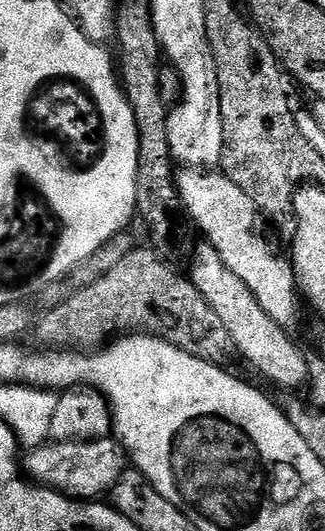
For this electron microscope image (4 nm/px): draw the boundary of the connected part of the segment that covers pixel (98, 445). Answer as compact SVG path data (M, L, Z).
M112 437L90 440L67 439L64 443L49 441L43 443L41 447L31 448L25 455L28 456L25 459L23 456L22 471L31 482L42 487L49 487L51 491L56 491L60 495L67 495L69 499L81 501L96 501L105 496L126 469L126 452Z

